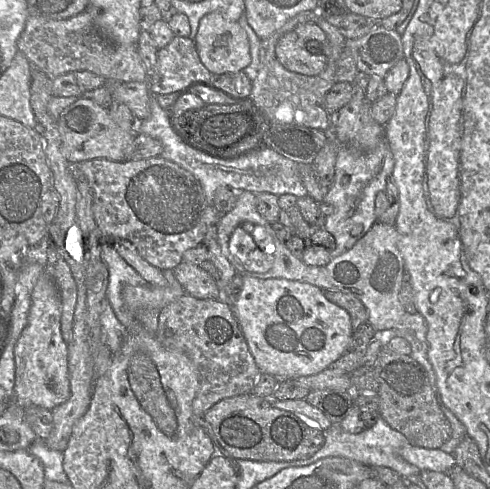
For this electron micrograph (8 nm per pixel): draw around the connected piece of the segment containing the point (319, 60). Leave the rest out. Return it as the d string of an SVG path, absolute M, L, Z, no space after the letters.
M315 23L298 25L279 39L275 55L288 71L305 76L318 75L328 60L327 36Z

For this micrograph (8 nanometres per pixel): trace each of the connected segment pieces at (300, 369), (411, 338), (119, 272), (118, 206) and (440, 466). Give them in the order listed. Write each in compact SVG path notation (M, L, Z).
M242 276L240 295L234 302L228 303L261 373L270 374L279 380L311 376L327 369L346 352L354 333L351 317L344 308L330 302L322 289L306 282L284 278L257 279Z
M418 312L407 315L399 327L389 330L395 330L396 336L408 341L412 350L410 356L424 367L430 384L436 382L436 375L428 358L427 323L424 317Z
M103 241L100 252L102 260L108 269L107 299L118 320L127 328L127 331L143 329L127 313L123 304L121 290L126 285L145 285L147 281L118 254L110 243Z
M161 155L122 162L96 158L72 166L75 178L82 176L93 189L92 210L103 238L130 242L144 260L162 271L173 271L182 262L184 252L203 244L209 227L217 225L221 218L214 206L213 194L206 194L192 173Z
M408 444L400 450L400 455L421 471L445 473L458 468L454 456L440 449L426 449Z

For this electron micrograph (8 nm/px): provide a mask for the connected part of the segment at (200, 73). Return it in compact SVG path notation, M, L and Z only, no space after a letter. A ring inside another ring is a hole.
M175 36L164 48L158 50L155 73L148 78L149 89L152 96L179 93L193 82L211 80L212 73L200 61L195 41L190 37Z

